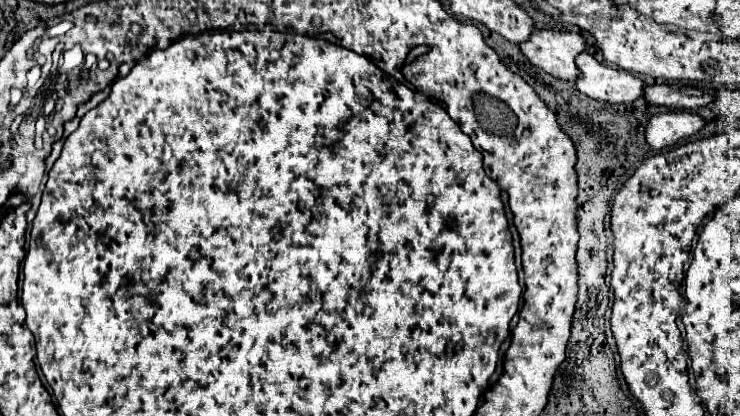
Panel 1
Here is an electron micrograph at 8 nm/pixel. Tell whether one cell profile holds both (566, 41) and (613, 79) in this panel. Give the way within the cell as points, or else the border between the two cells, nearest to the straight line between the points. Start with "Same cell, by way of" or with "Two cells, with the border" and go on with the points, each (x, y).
Two cells, with the border (574, 82), (581, 76), (580, 69), (576, 64), (576, 58), (586, 51)

